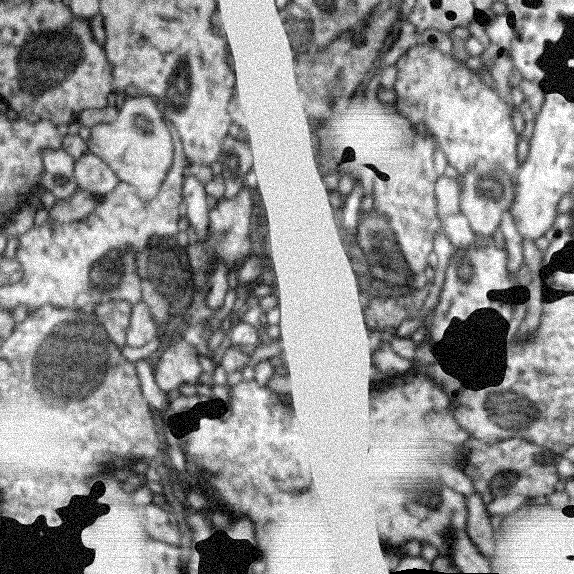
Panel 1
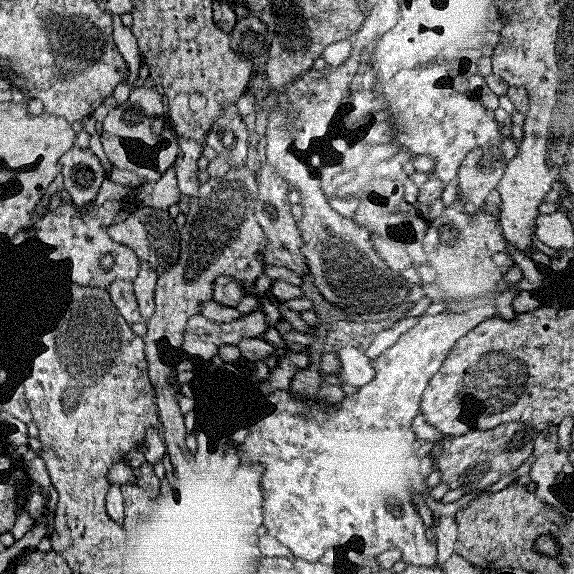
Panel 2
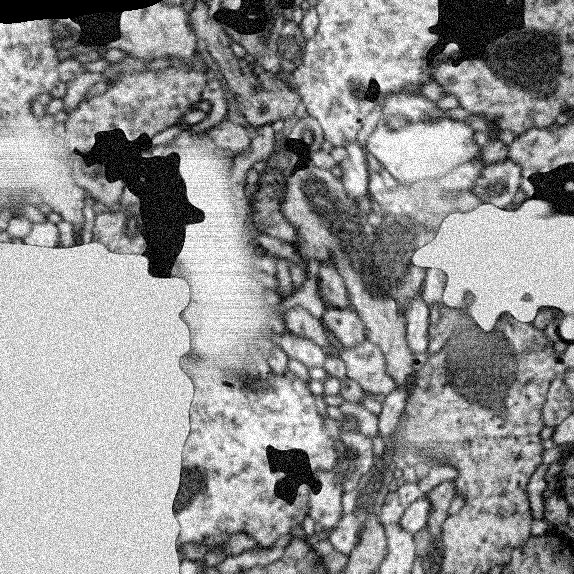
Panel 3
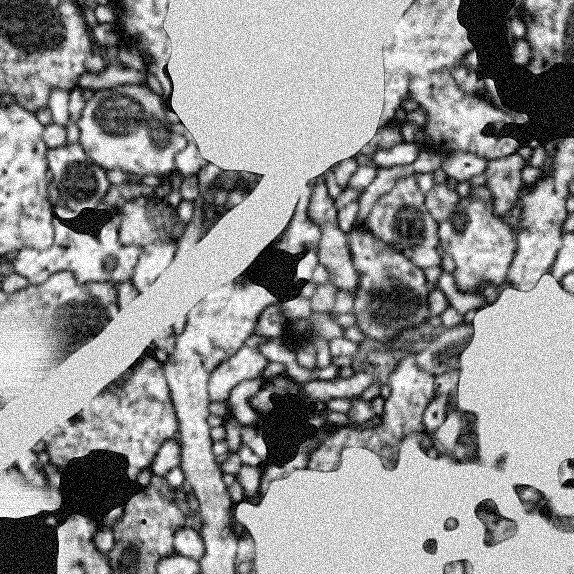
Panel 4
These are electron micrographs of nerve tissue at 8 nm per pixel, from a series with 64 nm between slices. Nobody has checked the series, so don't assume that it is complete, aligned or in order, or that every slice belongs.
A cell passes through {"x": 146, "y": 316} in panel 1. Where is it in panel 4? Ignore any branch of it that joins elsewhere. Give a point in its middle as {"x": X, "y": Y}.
{"x": 153, "y": 260}

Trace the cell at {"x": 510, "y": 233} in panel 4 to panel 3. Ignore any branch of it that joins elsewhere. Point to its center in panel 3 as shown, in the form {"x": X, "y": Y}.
{"x": 126, "y": 237}

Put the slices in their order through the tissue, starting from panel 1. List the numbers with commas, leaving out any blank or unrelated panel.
1, 3, 2, 4

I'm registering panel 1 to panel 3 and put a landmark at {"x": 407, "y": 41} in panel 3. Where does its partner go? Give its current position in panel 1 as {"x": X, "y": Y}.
{"x": 132, "y": 37}

